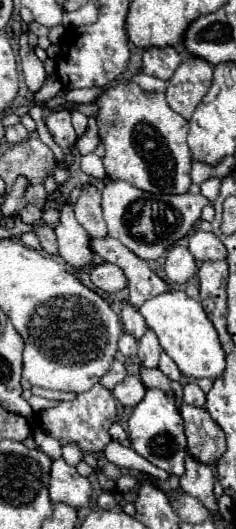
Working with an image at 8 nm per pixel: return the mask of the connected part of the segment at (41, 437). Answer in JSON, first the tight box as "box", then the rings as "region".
{"box":[34,429,62,460],"region":[[[38,429],[34,431],[34,441],[38,449],[42,450],[52,460],[61,457],[62,446],[60,442]]]}

